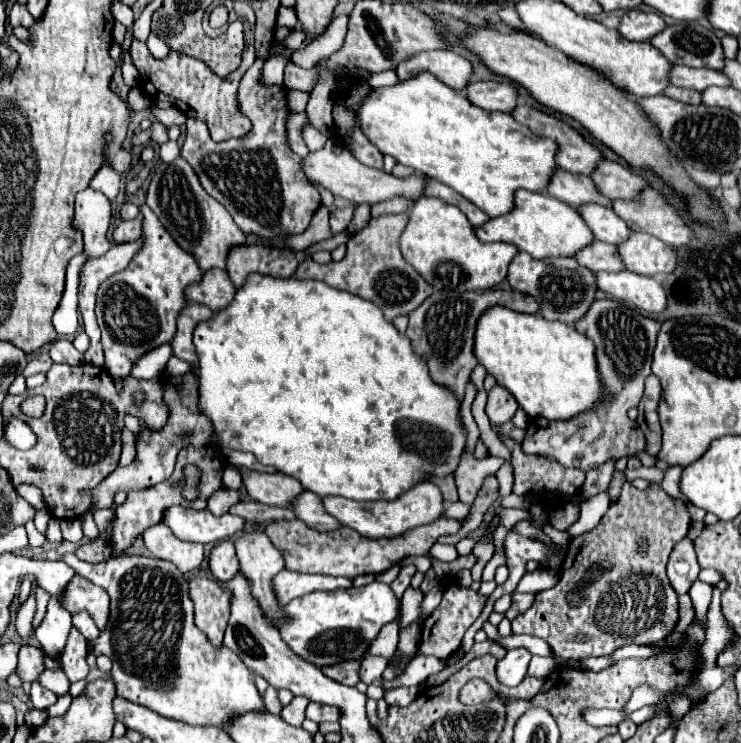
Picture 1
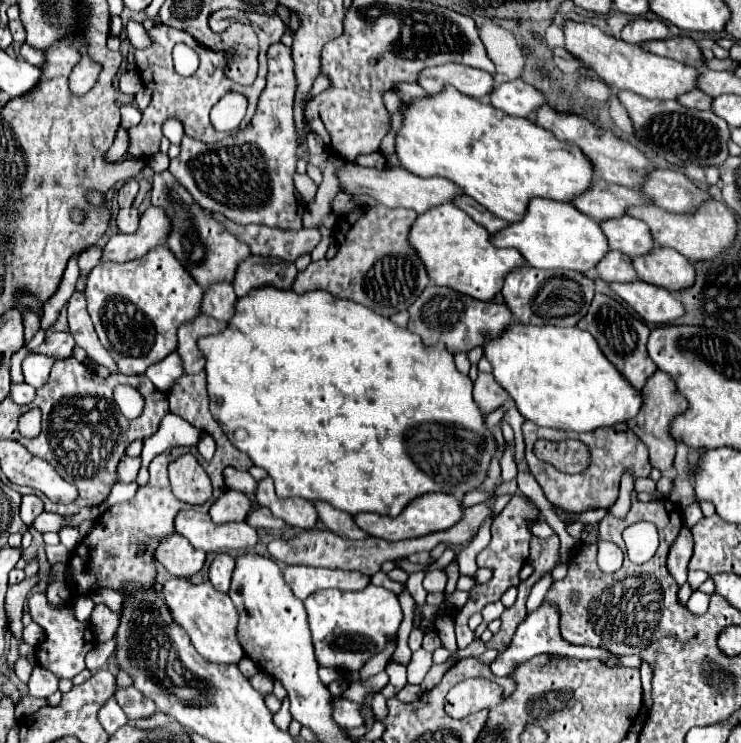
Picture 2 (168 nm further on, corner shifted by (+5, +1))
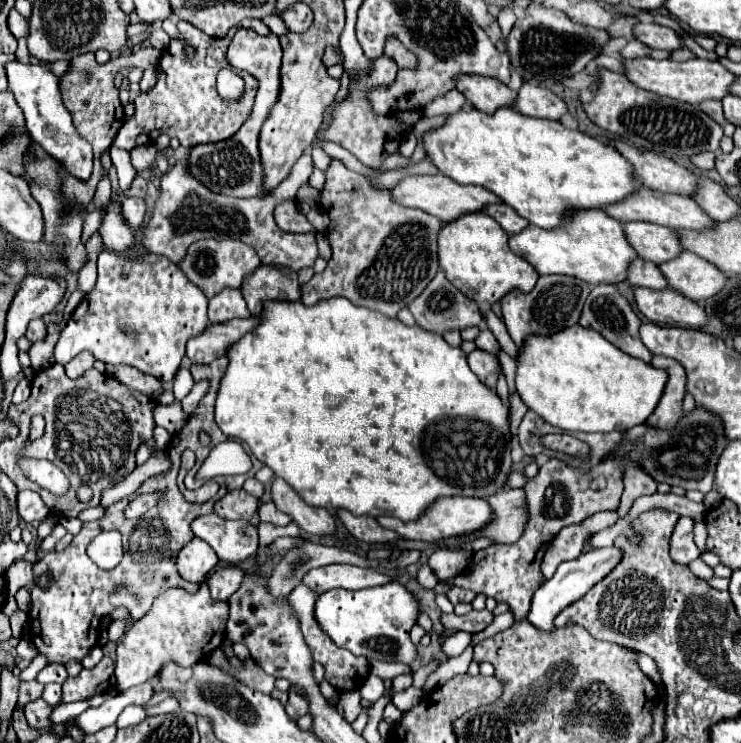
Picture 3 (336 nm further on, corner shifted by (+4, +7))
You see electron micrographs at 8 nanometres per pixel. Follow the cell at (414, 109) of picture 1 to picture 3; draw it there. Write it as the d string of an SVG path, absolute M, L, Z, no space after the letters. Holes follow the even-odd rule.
M471 107L469 111L461 109L453 115L447 115L443 125L425 131L421 143L427 159L439 169L439 173L455 179L457 183L485 187L505 205L513 207L523 219L543 229L557 227L567 207L603 207L621 201L623 197L627 197L627 193L635 189L631 179L633 167L619 155L615 147L577 129L565 129L559 121L521 115L513 107L499 107L493 115L483 113L475 107Z

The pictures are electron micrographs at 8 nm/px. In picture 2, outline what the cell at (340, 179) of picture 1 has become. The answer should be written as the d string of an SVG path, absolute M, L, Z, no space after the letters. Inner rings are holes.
M346 163L338 171L338 179L342 183L342 191L348 195L366 193L366 195L374 197L384 207L404 207L404 209L416 211L418 215L426 213L430 207L452 203L458 195L464 195L464 191L452 181L446 181L442 177L424 179L424 177L418 177L418 175L406 171L404 167L398 167L398 169L386 167L380 171L380 169L366 169L366 167L360 167L356 163Z

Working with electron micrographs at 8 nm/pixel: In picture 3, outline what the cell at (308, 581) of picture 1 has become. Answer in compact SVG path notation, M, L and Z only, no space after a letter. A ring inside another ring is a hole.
M325 565L311 569L303 577L303 585L315 593L323 593L327 589L365 589L389 583L391 579L375 569L363 569L355 565Z

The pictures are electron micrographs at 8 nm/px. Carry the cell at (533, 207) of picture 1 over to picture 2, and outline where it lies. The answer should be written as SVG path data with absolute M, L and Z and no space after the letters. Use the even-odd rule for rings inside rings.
M532 199L526 211L526 219L512 223L504 231L492 237L496 247L512 247L522 253L526 263L536 269L570 269L588 273L610 251L608 239L600 229L600 223L580 213L572 203L558 203L550 199Z

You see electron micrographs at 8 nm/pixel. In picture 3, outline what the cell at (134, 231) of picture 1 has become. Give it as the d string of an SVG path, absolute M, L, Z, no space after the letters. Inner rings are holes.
M125 197L121 201L121 213L123 213L123 219L127 221L127 225L131 229L139 229L141 223L143 223L143 217L145 217L145 199L139 199L139 197Z

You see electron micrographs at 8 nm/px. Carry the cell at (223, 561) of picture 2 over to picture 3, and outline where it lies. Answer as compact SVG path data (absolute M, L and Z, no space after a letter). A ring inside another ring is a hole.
M221 565L207 577L211 597L221 601L227 601L239 589L239 581L243 581L243 569L239 565Z

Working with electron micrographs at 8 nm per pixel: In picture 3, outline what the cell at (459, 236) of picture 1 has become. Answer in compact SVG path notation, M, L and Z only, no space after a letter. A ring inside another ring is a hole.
M463 213L439 229L439 267L457 289L481 305L493 305L511 289L529 293L539 273L523 257L511 253L507 237L501 225L487 213Z

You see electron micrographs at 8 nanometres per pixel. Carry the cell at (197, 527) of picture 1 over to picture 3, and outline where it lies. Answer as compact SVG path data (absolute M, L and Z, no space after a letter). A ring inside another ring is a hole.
M215 513L201 515L191 523L191 531L207 541L223 563L239 563L255 555L259 547L257 529L251 521L221 519Z

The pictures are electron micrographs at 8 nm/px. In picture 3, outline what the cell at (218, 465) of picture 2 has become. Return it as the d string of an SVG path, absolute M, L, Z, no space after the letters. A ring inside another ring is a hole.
M219 357L219 359L215 359L215 361L209 363L209 365L191 365L191 375L193 375L193 379L195 379L195 381L209 381L209 391L207 391L205 397L199 401L199 407L191 413L191 417L187 419L185 427L183 427L177 435L171 437L171 443L169 443L169 447L167 447L169 459L171 459L171 469L165 471L165 473L159 473L159 475L149 477L149 479L139 487L139 491L135 493L135 495L141 495L141 493L161 493L159 505L153 507L149 513L145 513L141 519L127 519L127 517L125 517L125 507L129 505L129 501L131 501L133 497L123 499L123 501L119 501L119 503L107 507L107 509L105 509L105 515L103 515L101 519L91 521L91 523L83 523L81 533L79 533L77 537L73 537L73 541L71 541L69 547L65 547L63 551L45 553L45 555L33 565L33 569L35 569L37 575L39 575L39 573L47 573L47 575L49 575L49 589L33 587L33 591L31 591L31 609L29 609L29 617L31 617L31 623L29 623L29 625L31 625L31 641L33 641L33 645L37 647L37 651L47 657L49 663L61 663L61 665L65 665L67 661L81 661L81 659L91 651L91 647L95 647L95 641L99 639L99 625L101 625L101 619L103 619L105 615L109 615L115 607L123 605L123 607L129 609L129 613L131 613L133 619L141 619L141 617L147 613L147 609L151 607L153 599L155 599L159 593L167 591L169 587L183 587L183 589L187 589L187 591L193 591L193 589L195 589L195 585L193 585L193 583L187 583L185 579L181 579L179 573L177 573L177 569L175 569L175 553L179 553L179 549L183 549L183 545L193 537L193 533L191 533L191 529L189 529L189 523L191 523L195 517L199 517L199 515L211 513L211 511L213 511L213 503L215 503L219 497L223 497L223 495L225 495L227 491L231 491L231 489L239 489L247 477L253 477L253 475L263 467L263 463L261 463L259 459L253 459L253 469L251 469L247 475L219 477L221 489L219 489L217 497L211 499L211 501L207 501L207 503L201 503L201 505L187 503L185 497L181 495L181 491L179 491L177 485L175 485L177 467L179 467L179 457L181 457L181 453L183 453L185 449L193 449L197 455L209 455L209 449L201 447L201 445L199 445L199 439L197 439L197 435L199 435L201 429L211 435L213 445L219 445L221 441L225 441L225 435L221 433L221 429L215 425L215 419L213 419L215 393L217 393L217 387L219 387L219 381L221 381L221 377L223 377L223 369L225 369L225 367L227 367L227 359L225 359L225 357ZM149 519L155 519L155 521L161 523L161 525L141 525L141 523L149 523ZM109 529L117 529L117 531L123 535L123 551L125 551L125 557L123 557L123 561L121 561L115 569L111 569L111 571L101 571L101 569L97 569L97 565L87 557L87 545L89 545L91 539L95 539L99 533L109 531Z

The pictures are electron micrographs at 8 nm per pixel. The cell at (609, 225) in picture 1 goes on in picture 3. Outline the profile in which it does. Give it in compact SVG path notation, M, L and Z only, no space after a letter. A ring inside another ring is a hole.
M629 221L623 225L623 229L627 243L635 249L637 257L645 261L659 265L671 257L677 257L681 251L677 233L669 227L647 221Z

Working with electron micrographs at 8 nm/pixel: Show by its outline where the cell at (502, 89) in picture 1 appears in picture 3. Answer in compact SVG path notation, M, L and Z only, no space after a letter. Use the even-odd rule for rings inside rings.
M525 81L521 85L513 107L523 115L543 117L543 119L559 119L567 111L563 99L559 99L551 89L531 81Z

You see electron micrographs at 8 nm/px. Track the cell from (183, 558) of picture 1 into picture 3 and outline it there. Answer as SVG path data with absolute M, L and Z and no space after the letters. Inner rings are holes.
M193 537L177 555L177 571L185 581L203 583L203 579L219 563L215 551L199 537Z

